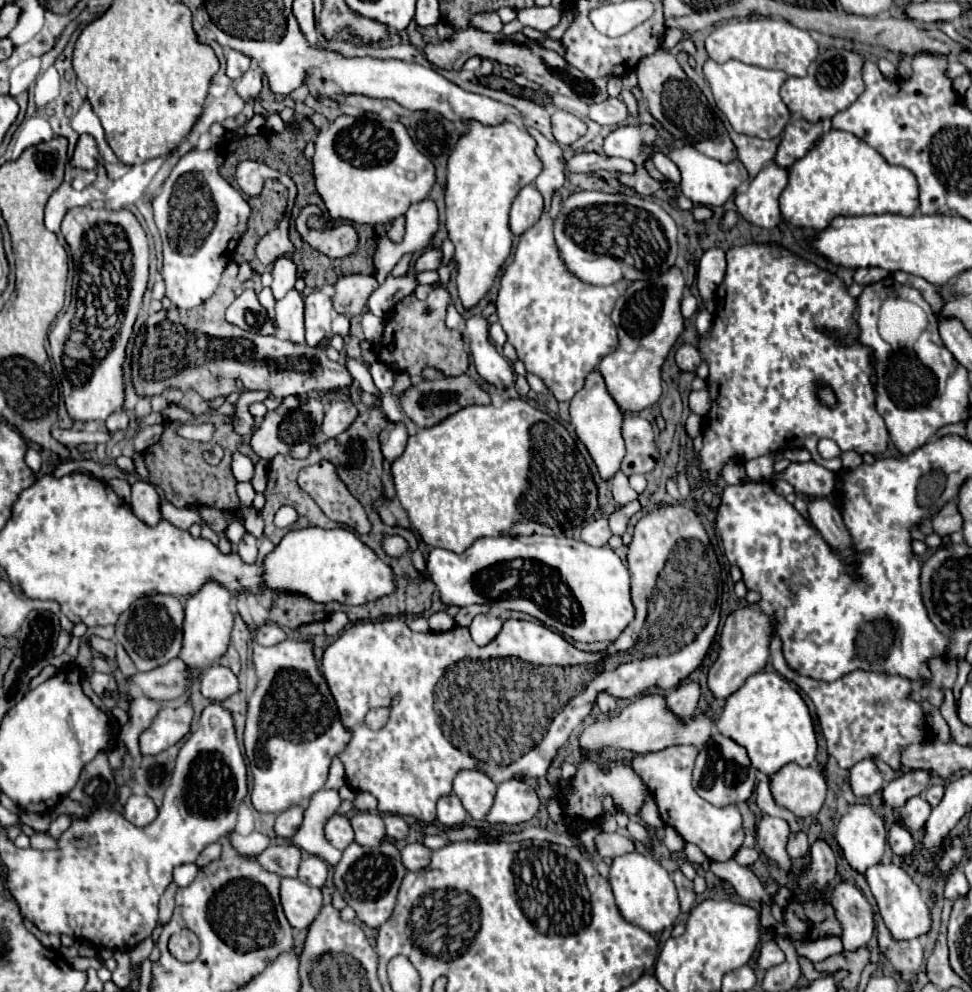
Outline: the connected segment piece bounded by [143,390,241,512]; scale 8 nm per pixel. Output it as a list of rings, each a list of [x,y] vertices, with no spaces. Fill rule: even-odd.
[[[195,390],[185,392],[185,396],[181,400],[181,406],[185,406],[191,412],[199,414],[197,418],[203,418],[201,422],[211,422],[215,426],[215,434],[213,434],[209,444],[221,444],[221,448],[225,450],[225,456],[223,456],[223,460],[217,466],[209,466],[203,460],[203,456],[201,456],[203,450],[207,450],[209,444],[181,438],[177,434],[177,428],[181,424],[179,422],[171,422],[165,428],[161,440],[143,452],[145,466],[149,468],[149,482],[153,486],[157,486],[165,494],[165,498],[171,500],[177,508],[183,508],[183,506],[189,504],[189,506],[211,506],[211,508],[217,508],[217,510],[235,512],[241,504],[239,504],[239,498],[235,494],[235,478],[231,474],[231,454],[237,450],[237,444],[241,442],[241,436],[233,432],[231,424],[227,422],[227,416],[221,416],[221,414],[207,416],[209,406]],[[217,488],[221,490],[221,498],[217,498]]]

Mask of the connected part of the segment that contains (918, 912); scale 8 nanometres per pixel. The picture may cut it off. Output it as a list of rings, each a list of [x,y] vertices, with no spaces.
[[[879,862],[865,872],[865,878],[867,878],[867,884],[879,904],[879,912],[895,940],[911,940],[911,938],[925,934],[931,928],[929,906],[927,906],[925,898],[921,896],[917,884],[911,880],[911,876],[905,870],[901,870],[893,862],[889,862],[889,864]]]

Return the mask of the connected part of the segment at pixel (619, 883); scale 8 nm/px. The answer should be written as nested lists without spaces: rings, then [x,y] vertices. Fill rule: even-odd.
[[[631,852],[631,854],[613,858],[609,882],[611,882],[613,894],[615,894],[619,912],[627,922],[631,922],[651,934],[671,928],[677,922],[677,918],[681,914],[681,904],[679,904],[679,896],[675,892],[675,884],[671,880],[669,872],[649,854]]]

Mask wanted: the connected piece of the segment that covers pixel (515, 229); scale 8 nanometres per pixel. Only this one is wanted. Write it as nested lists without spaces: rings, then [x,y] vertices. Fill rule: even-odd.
[[[529,184],[517,194],[511,206],[511,218],[509,218],[511,232],[521,236],[541,218],[541,214],[543,214],[543,196],[533,184]]]

